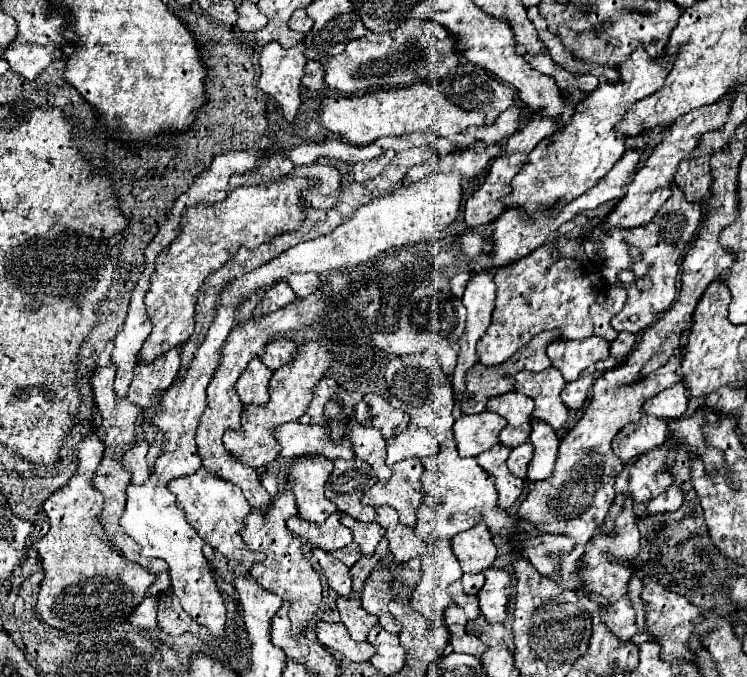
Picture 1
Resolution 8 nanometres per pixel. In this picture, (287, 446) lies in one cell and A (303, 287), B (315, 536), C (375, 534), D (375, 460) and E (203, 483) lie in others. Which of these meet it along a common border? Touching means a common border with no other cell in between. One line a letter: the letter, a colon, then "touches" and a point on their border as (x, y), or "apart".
A: apart
B: apart
C: apart
D: touches (351, 446)
E: apart

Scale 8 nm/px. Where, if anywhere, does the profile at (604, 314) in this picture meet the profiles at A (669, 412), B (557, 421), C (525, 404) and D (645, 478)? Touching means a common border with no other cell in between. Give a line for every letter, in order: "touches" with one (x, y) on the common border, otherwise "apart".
A: apart
B: apart
C: apart
D: apart

